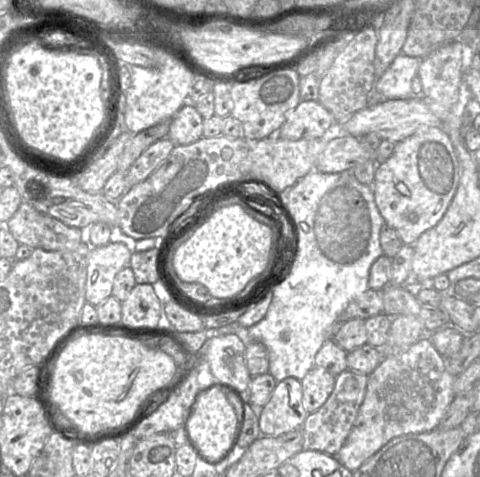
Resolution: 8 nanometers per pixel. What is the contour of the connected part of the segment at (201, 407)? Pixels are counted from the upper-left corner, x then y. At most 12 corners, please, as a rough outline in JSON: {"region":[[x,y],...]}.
{"region":[[218,388],[204,393],[187,422],[210,458],[229,447],[236,417]]}

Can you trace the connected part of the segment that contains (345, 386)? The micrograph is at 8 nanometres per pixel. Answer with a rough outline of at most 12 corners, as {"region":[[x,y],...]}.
{"region":[[336,376],[308,414],[303,450],[337,456],[357,418],[368,376]]}

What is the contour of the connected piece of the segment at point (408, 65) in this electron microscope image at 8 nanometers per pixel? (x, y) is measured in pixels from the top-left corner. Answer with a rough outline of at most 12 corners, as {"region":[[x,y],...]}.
{"region":[[400,53],[374,89],[386,99],[421,97],[412,91],[418,57]]}

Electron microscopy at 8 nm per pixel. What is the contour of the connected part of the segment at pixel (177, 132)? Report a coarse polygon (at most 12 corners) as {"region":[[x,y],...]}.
{"region":[[186,102],[173,117],[168,138],[188,145],[203,137],[203,117]]}

